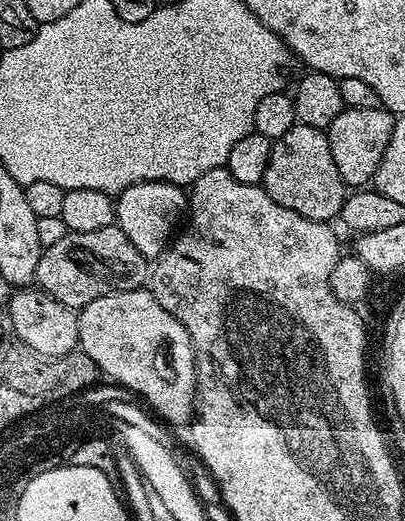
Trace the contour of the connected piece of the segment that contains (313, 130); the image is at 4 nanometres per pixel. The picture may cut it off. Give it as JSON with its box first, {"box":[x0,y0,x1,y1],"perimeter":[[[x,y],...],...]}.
{"box":[263,122,347,223],"perimeter":[[[298,122],[283,137],[273,140],[263,186],[271,201],[279,201],[283,209],[320,223],[329,223],[340,216],[347,194],[339,169],[335,169],[335,157],[331,157],[328,134],[322,128]]]}

